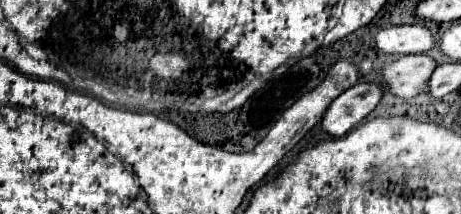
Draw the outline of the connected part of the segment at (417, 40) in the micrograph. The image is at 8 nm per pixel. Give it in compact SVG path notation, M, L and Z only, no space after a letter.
M399 25L377 33L377 49L389 55L425 53L433 45L431 31L423 25Z

